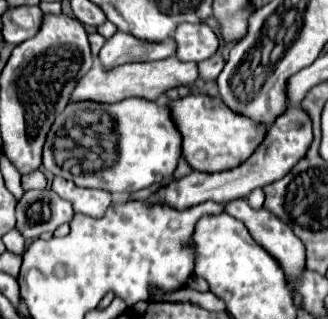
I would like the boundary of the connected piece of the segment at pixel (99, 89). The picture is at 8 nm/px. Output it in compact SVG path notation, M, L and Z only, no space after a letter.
M174 56L156 62L144 62L144 64L124 64L110 72L104 72L100 64L94 64L92 70L74 88L72 100L94 100L94 102L108 102L108 104L134 98L134 96L146 100L158 100L166 90L178 86L192 86L196 80L198 80L198 64L180 62Z

